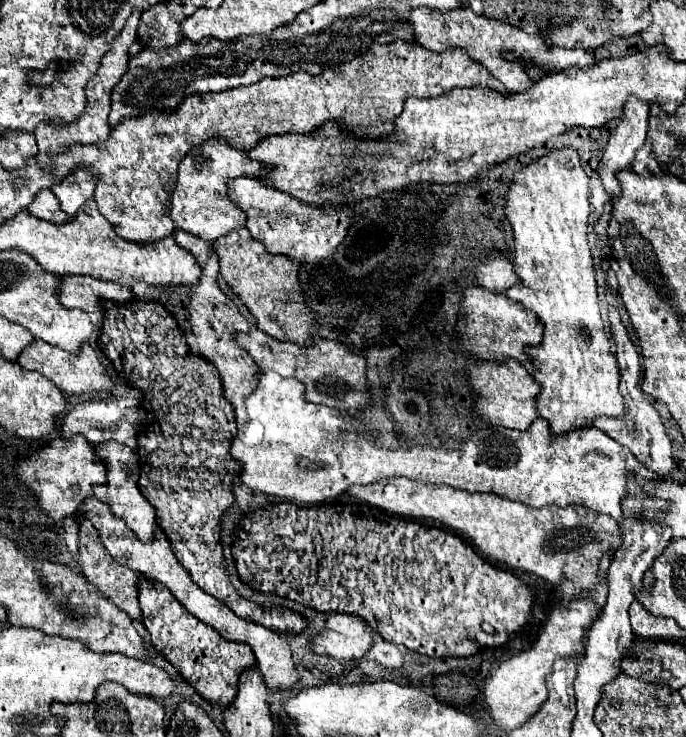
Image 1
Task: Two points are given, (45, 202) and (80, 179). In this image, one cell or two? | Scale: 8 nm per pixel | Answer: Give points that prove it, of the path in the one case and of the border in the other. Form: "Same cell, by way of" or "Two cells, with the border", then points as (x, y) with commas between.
Two cells, with the border (51, 189), (58, 198), (61, 210), (67, 216), (70, 216), (70, 219)

